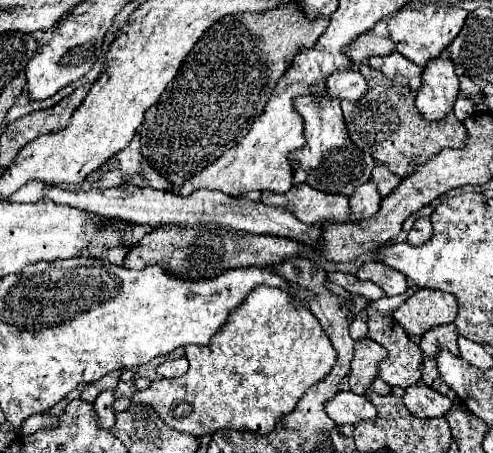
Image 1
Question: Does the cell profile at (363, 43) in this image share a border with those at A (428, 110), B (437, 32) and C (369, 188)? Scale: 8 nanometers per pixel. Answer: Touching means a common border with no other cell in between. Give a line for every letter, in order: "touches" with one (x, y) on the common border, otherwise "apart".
A: apart
B: touches (392, 42)
C: apart

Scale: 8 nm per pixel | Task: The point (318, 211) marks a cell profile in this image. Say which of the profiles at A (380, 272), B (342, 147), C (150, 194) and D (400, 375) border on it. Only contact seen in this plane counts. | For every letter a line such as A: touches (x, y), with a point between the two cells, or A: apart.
A: apart
B: touches (321, 190)
C: touches (290, 212)
D: apart

